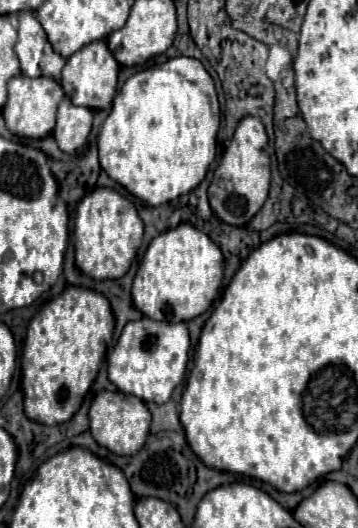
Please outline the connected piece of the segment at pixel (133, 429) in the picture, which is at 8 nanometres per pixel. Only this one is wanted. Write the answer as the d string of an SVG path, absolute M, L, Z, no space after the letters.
M100 391L96 395L96 399L92 401L92 407L90 407L90 433L92 433L92 437L96 439L96 443L100 447L106 447L114 455L134 455L134 453L138 453L138 449L142 449L142 445L146 443L148 429L150 429L150 411L148 411L146 403L140 401L138 397L124 395L120 391Z

